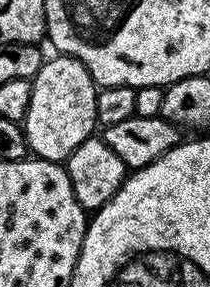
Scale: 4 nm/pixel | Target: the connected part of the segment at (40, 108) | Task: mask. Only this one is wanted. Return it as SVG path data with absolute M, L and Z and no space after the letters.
M59 55L55 59L48 58L41 70L31 80L33 97L29 97L29 109L23 119L21 130L27 141L30 154L51 163L62 164L81 145L81 141L92 138L97 131L97 84L91 78L81 61L69 55Z

